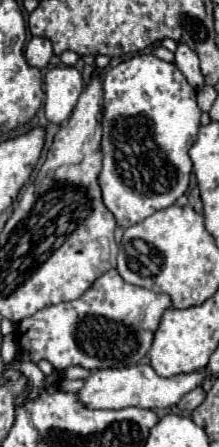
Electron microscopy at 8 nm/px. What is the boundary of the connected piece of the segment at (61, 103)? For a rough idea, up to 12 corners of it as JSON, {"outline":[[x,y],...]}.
{"outline":[[74,67],[46,73],[44,115],[70,119],[84,81]]}

